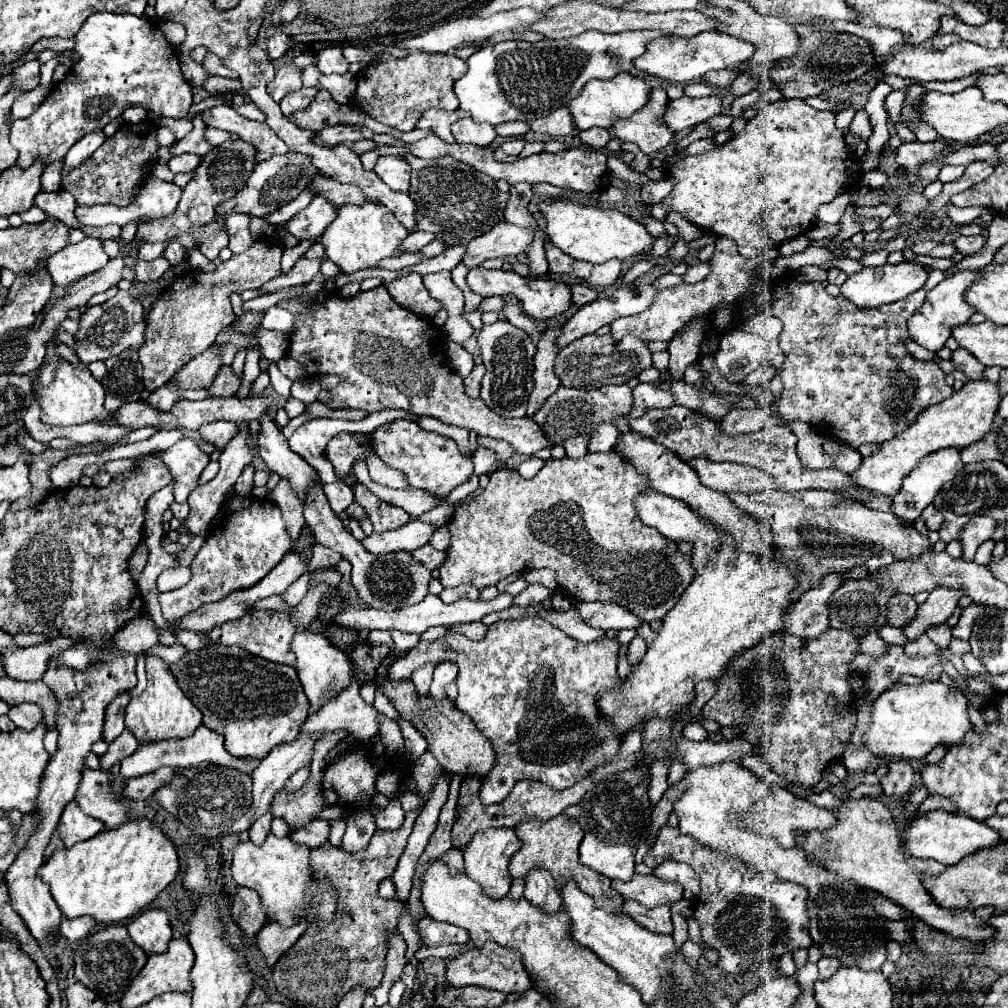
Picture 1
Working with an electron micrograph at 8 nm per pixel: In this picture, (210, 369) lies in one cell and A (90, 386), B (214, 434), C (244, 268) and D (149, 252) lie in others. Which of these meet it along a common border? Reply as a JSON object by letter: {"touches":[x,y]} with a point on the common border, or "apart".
{"A":"apart","B":"apart","C":{"touches":[190,359]},"D":"apart"}

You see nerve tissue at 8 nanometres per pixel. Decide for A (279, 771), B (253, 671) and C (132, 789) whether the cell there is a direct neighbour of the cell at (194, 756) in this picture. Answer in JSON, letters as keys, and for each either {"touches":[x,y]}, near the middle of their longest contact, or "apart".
{"A":{"touches":[256,767]},"B":{"touches":[224,745]},"C":{"touches":[152,772]}}

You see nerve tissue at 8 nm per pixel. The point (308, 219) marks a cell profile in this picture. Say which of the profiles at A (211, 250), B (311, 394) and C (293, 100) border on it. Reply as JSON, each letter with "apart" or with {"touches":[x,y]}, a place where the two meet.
{"A":"apart","B":"apart","C":"apart"}

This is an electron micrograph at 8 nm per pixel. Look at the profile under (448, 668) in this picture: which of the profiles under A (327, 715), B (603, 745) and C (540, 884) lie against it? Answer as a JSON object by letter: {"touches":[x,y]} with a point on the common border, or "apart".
{"A":"apart","B":{"touches":[454,663]},"C":"apart"}

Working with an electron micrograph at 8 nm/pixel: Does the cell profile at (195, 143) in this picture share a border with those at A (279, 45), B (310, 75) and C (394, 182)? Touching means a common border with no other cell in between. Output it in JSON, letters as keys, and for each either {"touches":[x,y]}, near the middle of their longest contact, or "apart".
{"A":"apart","B":"apart","C":"apart"}

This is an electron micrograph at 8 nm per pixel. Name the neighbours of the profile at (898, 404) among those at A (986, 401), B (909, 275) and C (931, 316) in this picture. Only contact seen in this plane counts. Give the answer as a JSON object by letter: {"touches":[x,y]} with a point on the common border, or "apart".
{"A":{"touches":[916,417]},"B":{"touches":[881,304]},"C":{"touches":[914,312]}}

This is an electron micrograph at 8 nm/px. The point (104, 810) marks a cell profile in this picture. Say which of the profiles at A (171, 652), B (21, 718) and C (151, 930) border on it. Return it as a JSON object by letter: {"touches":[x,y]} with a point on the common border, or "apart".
{"A":"apart","B":"apart","C":"apart"}

